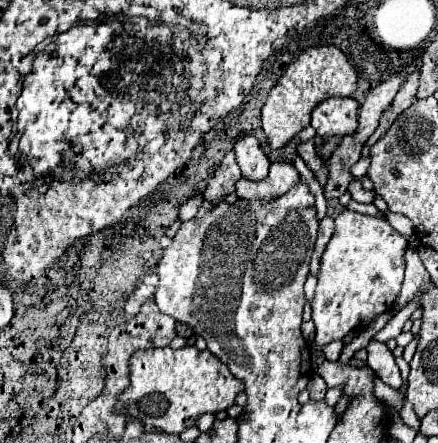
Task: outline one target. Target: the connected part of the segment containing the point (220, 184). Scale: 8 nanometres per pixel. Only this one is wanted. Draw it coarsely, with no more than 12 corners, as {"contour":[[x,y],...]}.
{"contour":[[229,150],[203,192],[205,200],[221,202],[235,192],[241,170]]}

